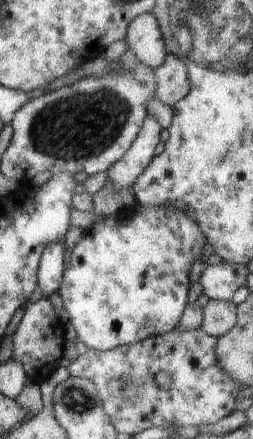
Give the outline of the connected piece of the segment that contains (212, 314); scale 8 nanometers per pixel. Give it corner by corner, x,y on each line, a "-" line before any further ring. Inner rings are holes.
209,300
202,309
202,330
216,338
225,335
237,321
236,306
232,301

